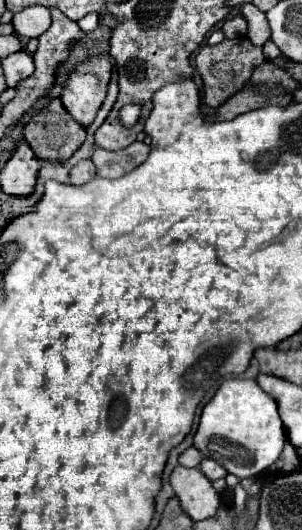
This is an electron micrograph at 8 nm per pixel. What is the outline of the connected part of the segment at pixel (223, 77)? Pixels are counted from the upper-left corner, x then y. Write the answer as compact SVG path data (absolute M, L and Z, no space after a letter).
M236 37L236 39L224 39L218 45L206 45L198 55L196 55L196 69L204 81L204 101L208 107L218 109L222 103L228 101L236 91L240 91L252 71L266 61L262 47L252 47L248 37Z

